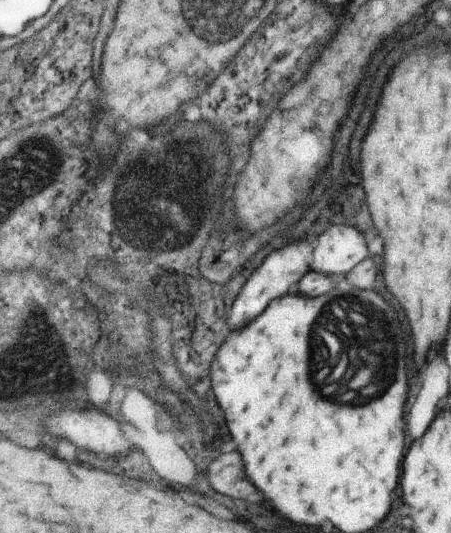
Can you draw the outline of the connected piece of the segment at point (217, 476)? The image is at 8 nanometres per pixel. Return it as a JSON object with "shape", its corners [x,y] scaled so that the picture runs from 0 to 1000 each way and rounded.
{"shape":[[[523,846],[488,854],[457,876],[461,876],[466,914],[479,917],[483,925],[506,929],[514,936],[550,936],[554,929],[568,929],[568,917],[559,914],[559,906],[550,906],[537,884],[532,854]]]}

